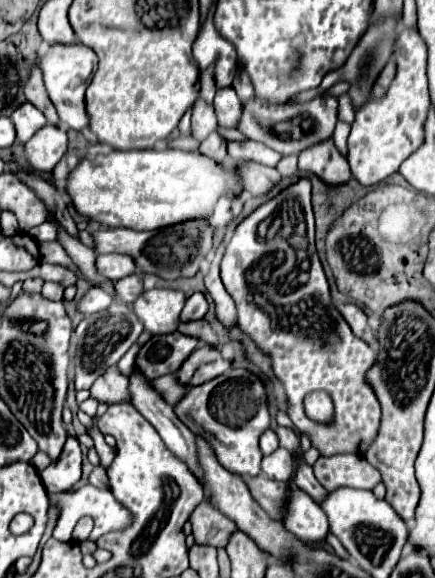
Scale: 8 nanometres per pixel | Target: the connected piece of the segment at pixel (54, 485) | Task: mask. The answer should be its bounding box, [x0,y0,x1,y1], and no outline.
[40,435,82,491]

